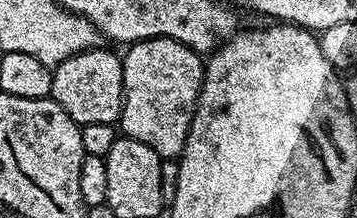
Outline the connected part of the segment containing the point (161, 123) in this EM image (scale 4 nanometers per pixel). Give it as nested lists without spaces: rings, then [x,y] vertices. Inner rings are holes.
[[[141,39],[130,44],[126,51],[127,55],[122,56],[123,112],[118,126],[126,138],[149,145],[149,149],[153,149],[153,153],[157,153],[160,160],[178,159],[185,149],[185,141],[189,137],[189,129],[195,116],[195,106],[203,84],[204,60],[200,52],[175,39]]]

